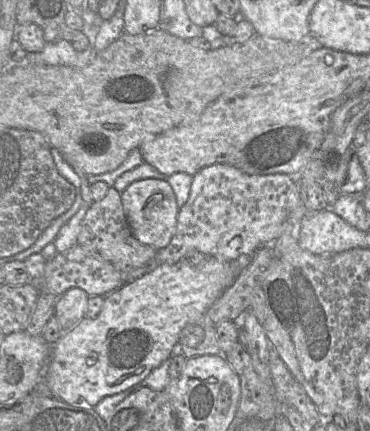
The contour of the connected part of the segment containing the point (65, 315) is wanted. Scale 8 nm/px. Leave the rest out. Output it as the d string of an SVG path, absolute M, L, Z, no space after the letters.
M73 287L57 298L54 315L63 332L74 328L84 317L89 295L81 288Z

